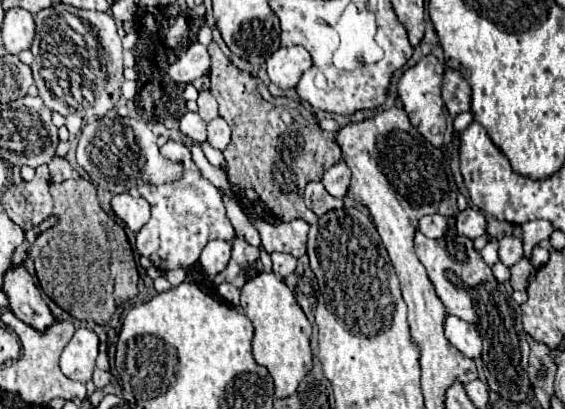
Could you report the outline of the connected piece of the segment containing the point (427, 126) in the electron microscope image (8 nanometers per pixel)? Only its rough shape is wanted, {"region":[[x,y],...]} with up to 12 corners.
{"region":[[429,54],[407,68],[397,96],[435,148],[443,146],[443,66]]}

